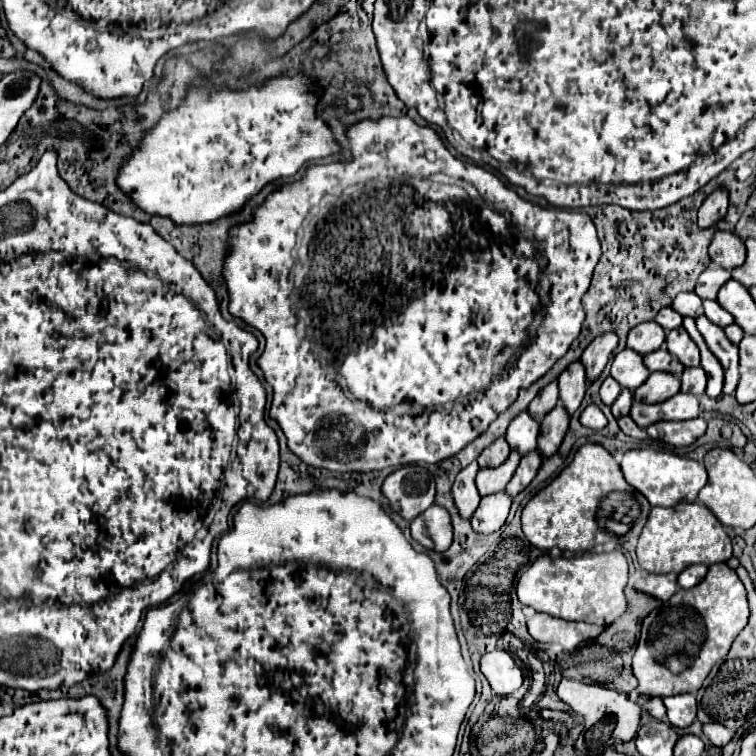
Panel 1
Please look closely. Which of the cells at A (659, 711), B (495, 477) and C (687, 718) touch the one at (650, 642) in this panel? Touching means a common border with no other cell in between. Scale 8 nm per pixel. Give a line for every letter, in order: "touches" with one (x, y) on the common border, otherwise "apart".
A: touches (649, 695)
B: apart
C: touches (678, 693)

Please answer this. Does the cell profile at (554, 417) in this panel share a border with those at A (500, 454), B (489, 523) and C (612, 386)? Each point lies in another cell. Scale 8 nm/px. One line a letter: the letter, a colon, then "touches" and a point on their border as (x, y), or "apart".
A: apart
B: apart
C: apart

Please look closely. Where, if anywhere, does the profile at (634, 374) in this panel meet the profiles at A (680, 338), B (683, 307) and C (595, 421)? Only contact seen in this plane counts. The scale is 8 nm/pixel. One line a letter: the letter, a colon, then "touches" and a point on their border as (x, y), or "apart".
A: apart
B: apart
C: apart

